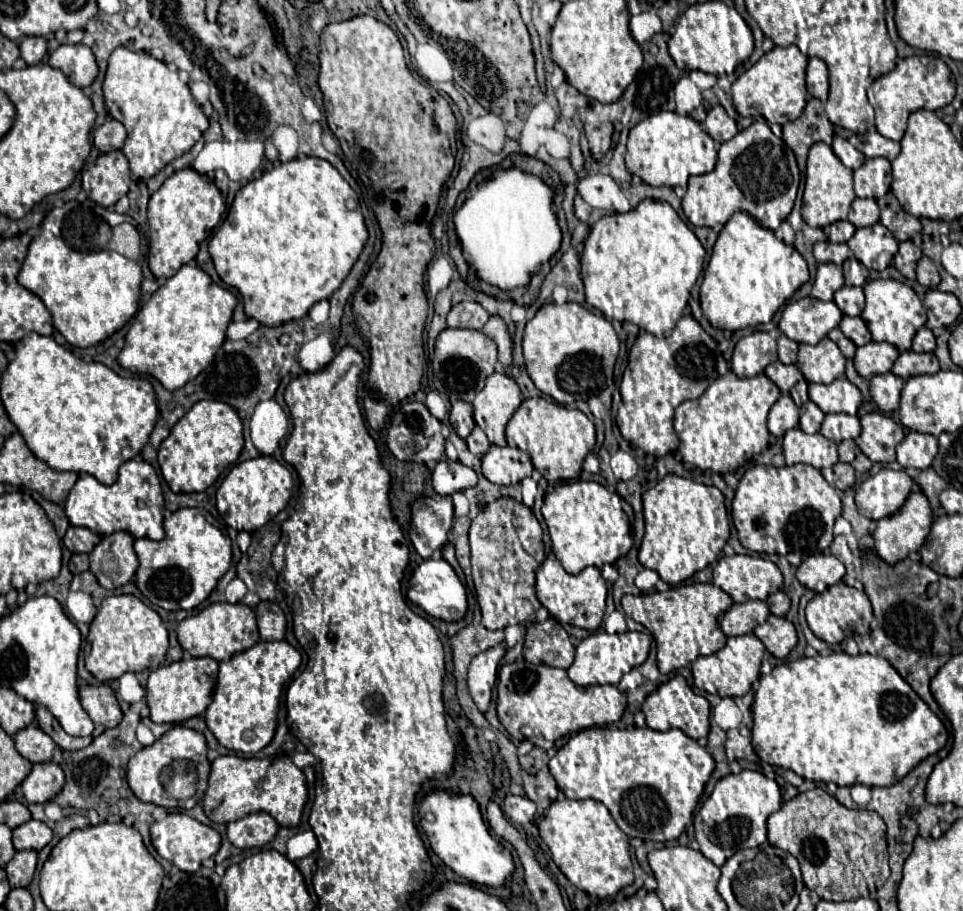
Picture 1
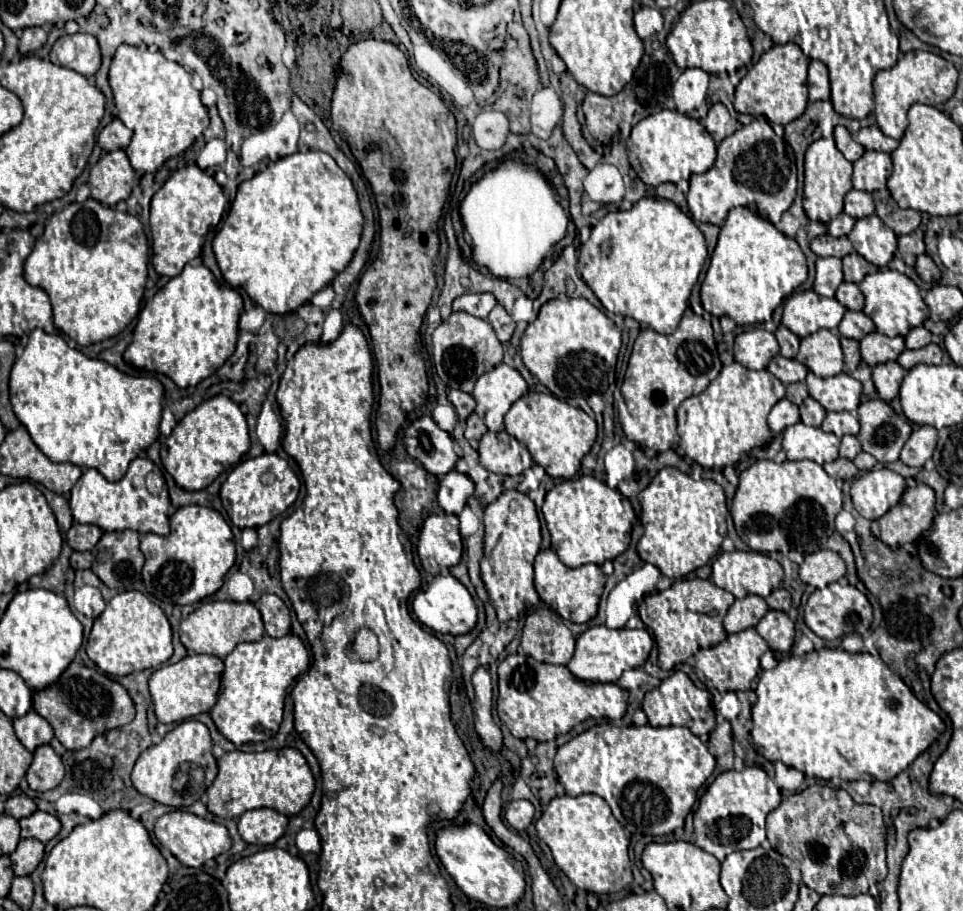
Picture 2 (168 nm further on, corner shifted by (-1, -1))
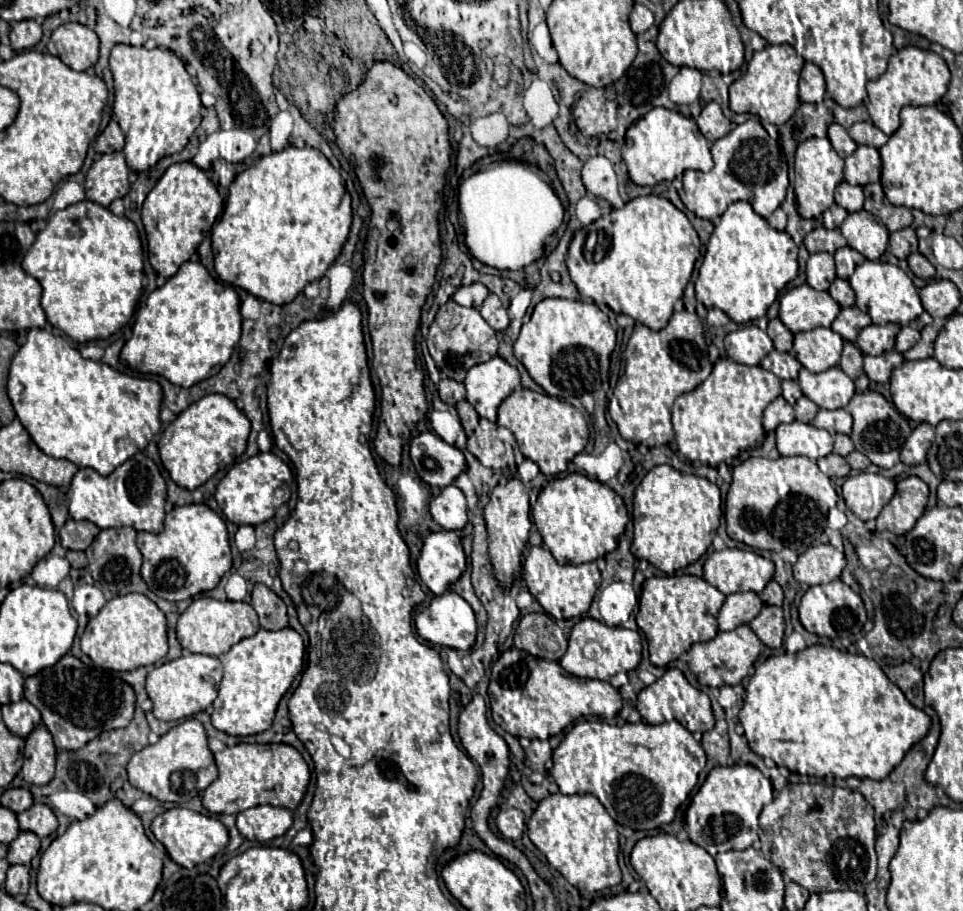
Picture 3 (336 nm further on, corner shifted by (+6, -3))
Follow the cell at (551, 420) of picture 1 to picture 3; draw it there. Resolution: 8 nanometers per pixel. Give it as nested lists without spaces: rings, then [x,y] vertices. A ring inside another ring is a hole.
[[[516,388],[498,406],[498,424],[508,428],[520,446],[520,452],[536,462],[546,476],[556,476],[566,470],[568,462],[580,454],[588,442],[588,424],[578,408],[562,402],[554,396],[534,392],[528,388]]]

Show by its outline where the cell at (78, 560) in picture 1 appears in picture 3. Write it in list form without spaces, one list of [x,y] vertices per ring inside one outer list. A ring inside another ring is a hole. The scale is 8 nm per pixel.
[[[68,550],[66,552],[66,560],[70,562],[72,568],[86,568],[86,564],[88,564],[84,552],[72,552],[72,550]]]

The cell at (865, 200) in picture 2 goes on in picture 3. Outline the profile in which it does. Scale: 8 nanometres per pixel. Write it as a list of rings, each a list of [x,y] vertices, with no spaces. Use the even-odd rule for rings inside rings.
[[[842,180],[838,184],[838,188],[834,192],[834,198],[836,198],[836,204],[846,208],[848,212],[858,212],[858,210],[862,210],[862,204],[864,204],[862,188],[846,184],[846,180]]]

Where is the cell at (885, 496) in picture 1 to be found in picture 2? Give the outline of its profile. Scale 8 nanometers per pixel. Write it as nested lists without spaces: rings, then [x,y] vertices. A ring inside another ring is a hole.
[[[889,468],[869,470],[851,486],[855,510],[867,520],[879,520],[889,508],[897,506],[905,492],[903,476]]]

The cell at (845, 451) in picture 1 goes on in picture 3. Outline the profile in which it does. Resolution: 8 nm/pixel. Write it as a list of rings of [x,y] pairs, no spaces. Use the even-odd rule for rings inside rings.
[[[836,434],[834,438],[836,438],[836,442],[834,442],[834,452],[836,452],[836,454],[848,456],[848,454],[854,450],[854,444],[852,444],[850,436],[846,436],[846,434]]]

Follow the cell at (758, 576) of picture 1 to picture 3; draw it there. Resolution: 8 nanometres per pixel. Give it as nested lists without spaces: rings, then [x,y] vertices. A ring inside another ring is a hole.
[[[724,548],[712,552],[704,562],[704,580],[720,592],[762,592],[774,576],[774,562],[754,550]]]

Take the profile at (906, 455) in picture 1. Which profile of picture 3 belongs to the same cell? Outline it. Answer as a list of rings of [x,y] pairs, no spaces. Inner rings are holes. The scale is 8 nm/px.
[[[922,422],[914,428],[914,432],[910,434],[910,438],[906,440],[902,452],[900,452],[900,458],[904,464],[920,464],[926,460],[926,454],[928,454],[928,448],[930,444],[934,442],[934,426]]]

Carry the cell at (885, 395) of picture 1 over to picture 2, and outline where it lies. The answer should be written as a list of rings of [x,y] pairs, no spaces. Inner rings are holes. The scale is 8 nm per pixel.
[[[885,362],[873,368],[873,384],[881,400],[891,402],[899,394],[899,386],[905,378],[905,370],[897,362]]]

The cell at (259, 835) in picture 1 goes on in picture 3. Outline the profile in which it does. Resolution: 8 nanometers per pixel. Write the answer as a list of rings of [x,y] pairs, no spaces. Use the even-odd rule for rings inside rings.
[[[266,804],[240,812],[236,826],[244,838],[268,842],[276,836],[282,836],[292,826],[292,820],[294,820],[292,810]]]

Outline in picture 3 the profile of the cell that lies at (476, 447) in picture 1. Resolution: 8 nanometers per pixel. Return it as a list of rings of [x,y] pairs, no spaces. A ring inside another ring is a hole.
[[[460,400],[456,404],[456,410],[458,410],[458,416],[462,420],[462,426],[464,426],[466,434],[472,434],[474,428],[476,428],[476,424],[478,424],[478,414],[474,412],[474,408],[466,400]]]

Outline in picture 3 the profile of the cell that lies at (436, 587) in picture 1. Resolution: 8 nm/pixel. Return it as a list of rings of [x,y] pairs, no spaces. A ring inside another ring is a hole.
[[[448,590],[442,596],[436,596],[428,608],[424,608],[416,620],[416,632],[422,640],[432,642],[436,646],[446,646],[446,648],[454,648],[454,650],[470,650],[472,644],[476,642],[476,618],[474,612],[470,608],[470,604],[460,598],[456,592]]]

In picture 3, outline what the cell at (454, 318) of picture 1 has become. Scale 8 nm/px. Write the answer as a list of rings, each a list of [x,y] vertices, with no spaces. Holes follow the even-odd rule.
[[[474,282],[474,284],[468,284],[468,286],[462,286],[454,292],[454,300],[462,306],[472,306],[472,308],[480,308],[484,298],[488,296],[488,290],[484,284],[480,282]]]

